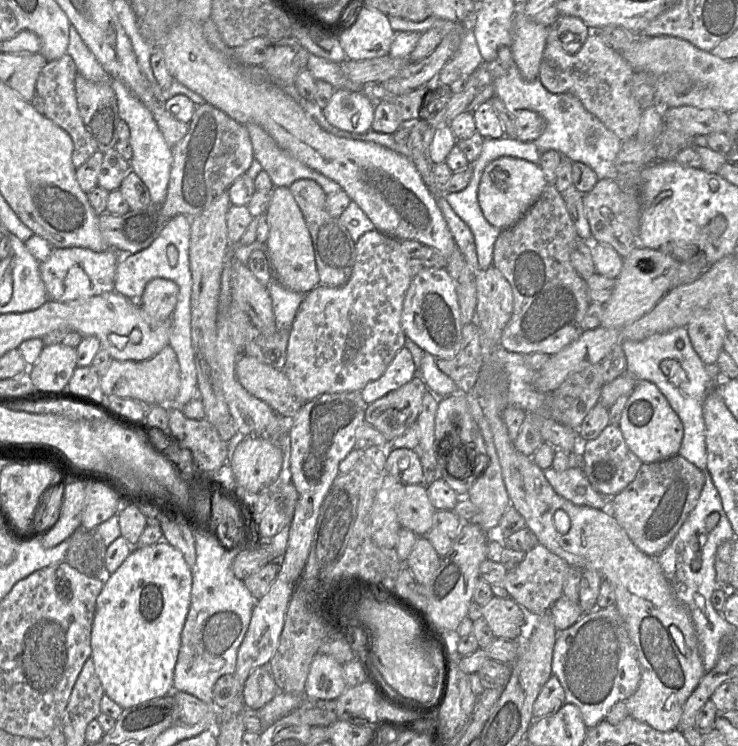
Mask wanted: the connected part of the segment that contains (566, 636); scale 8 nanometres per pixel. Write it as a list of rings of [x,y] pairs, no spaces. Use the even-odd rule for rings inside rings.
[[[616,605],[585,612],[574,625],[558,631],[551,668],[564,690],[565,702],[580,709],[588,729],[605,720],[614,704],[631,697],[641,679],[636,648]]]

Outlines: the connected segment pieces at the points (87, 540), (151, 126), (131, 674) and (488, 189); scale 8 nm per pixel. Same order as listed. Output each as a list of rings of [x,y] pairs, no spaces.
[[[81,526],[68,538],[69,547],[65,562],[88,577],[105,567],[106,546],[95,529],[87,530]]]
[[[110,79],[118,104],[120,119],[124,120],[130,129],[129,141],[133,149],[130,159],[131,170],[135,172],[148,187],[151,203],[162,203],[166,199],[172,152],[151,111],[128,89],[120,80]]]
[[[161,540],[134,548],[96,599],[91,658],[104,692],[123,709],[173,692],[181,632],[189,611],[192,570],[182,553]]]
[[[502,156],[484,169],[479,187],[478,202],[485,219],[500,230],[516,224],[536,202],[548,184],[538,164],[524,159]]]

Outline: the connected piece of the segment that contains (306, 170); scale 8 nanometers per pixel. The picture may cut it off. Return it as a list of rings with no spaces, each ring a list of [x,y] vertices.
[[[248,124],[254,160],[260,163],[274,187],[290,187],[299,179],[316,181],[326,194],[338,192],[341,187],[334,180],[308,167],[282,150],[260,126]]]

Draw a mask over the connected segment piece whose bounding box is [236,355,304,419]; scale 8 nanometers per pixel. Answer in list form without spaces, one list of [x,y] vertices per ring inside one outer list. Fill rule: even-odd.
[[[241,355],[236,375],[252,396],[268,404],[283,419],[292,419],[302,405],[282,370],[277,370],[255,357]]]

